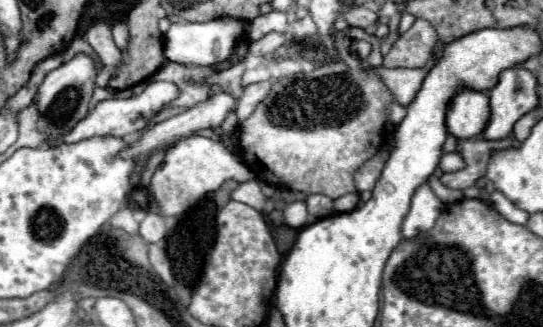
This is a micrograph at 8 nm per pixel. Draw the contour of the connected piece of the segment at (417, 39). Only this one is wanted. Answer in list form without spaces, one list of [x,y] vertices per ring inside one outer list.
[[[415,20],[415,24],[393,44],[385,56],[387,68],[425,68],[431,58],[431,50],[437,44],[435,28],[427,20]]]

